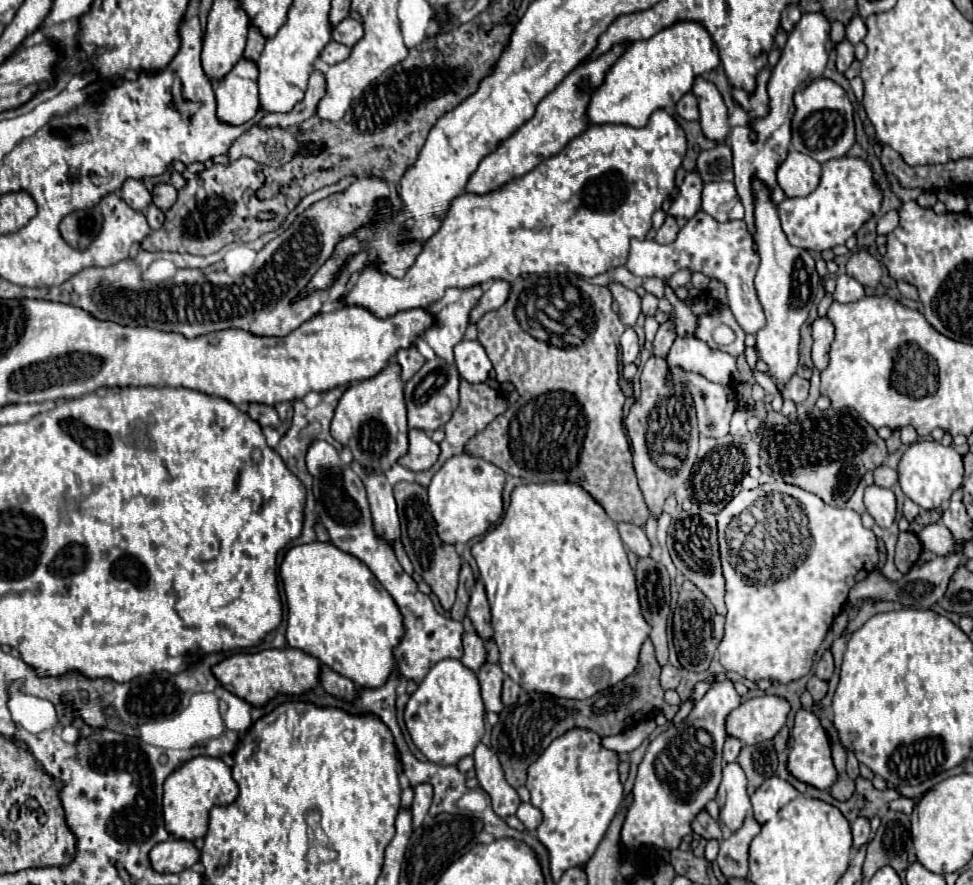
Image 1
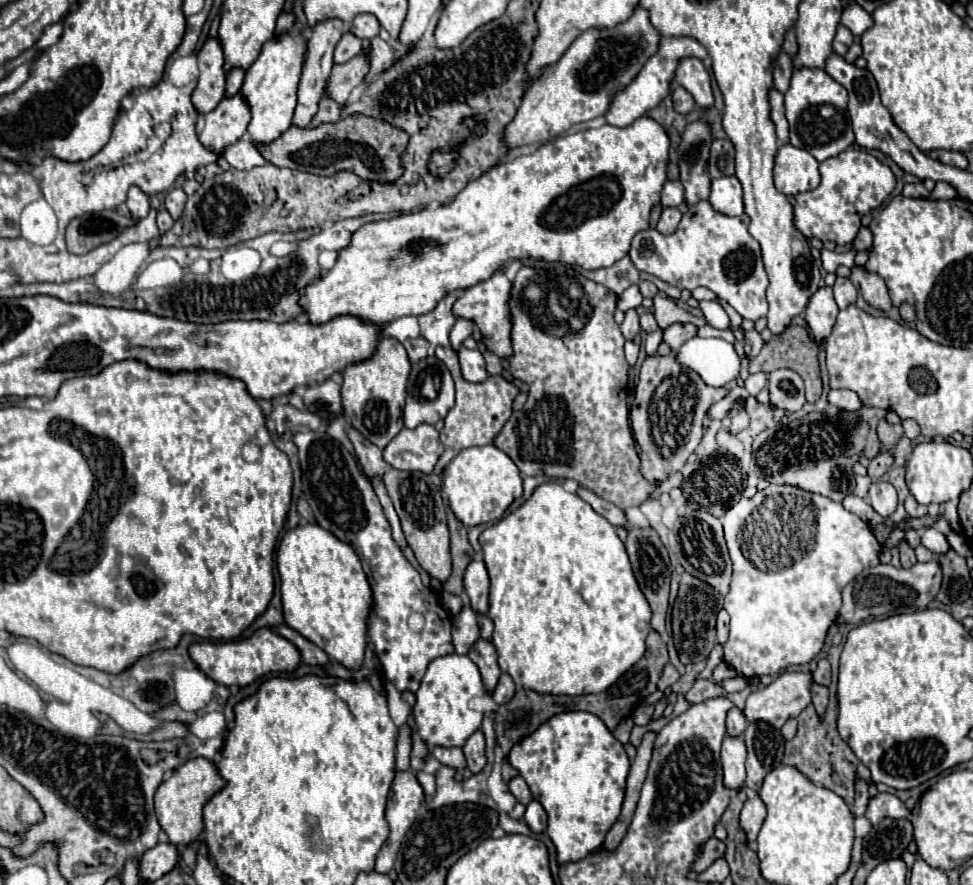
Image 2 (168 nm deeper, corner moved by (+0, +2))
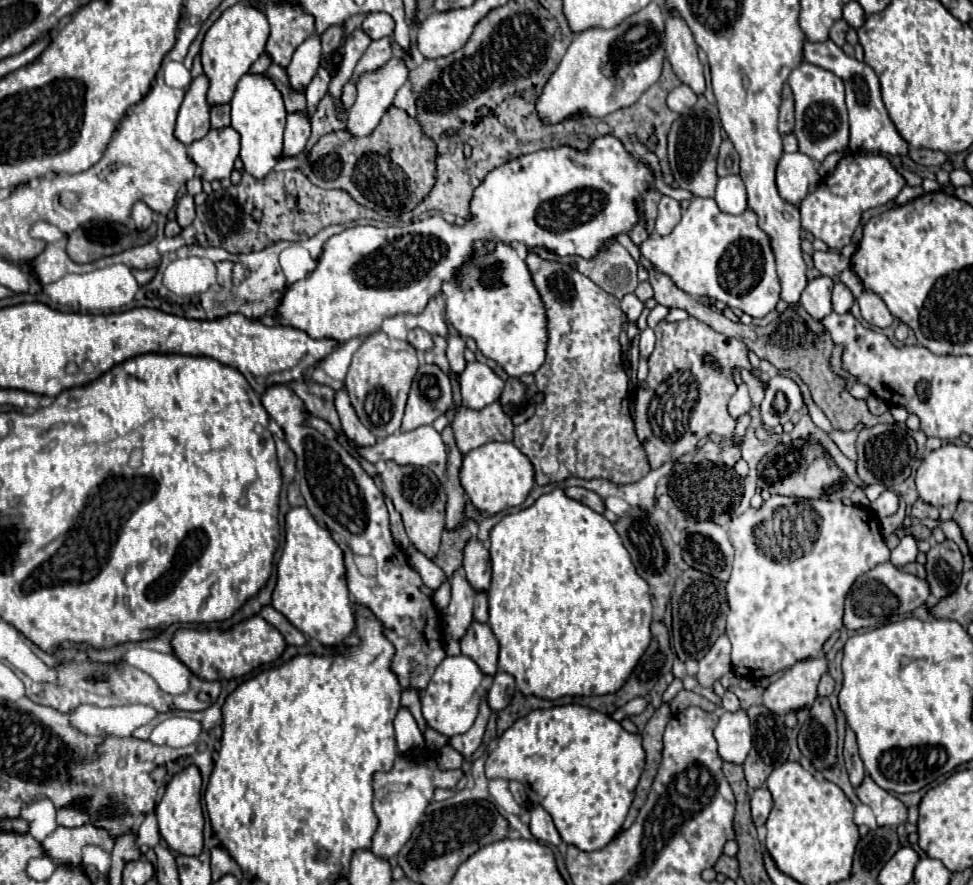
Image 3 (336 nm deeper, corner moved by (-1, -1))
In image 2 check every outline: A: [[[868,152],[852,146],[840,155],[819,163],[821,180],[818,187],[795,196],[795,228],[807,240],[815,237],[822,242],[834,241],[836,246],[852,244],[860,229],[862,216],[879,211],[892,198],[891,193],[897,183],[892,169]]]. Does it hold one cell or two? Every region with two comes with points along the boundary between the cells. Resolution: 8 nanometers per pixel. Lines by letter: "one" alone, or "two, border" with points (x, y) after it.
A: one

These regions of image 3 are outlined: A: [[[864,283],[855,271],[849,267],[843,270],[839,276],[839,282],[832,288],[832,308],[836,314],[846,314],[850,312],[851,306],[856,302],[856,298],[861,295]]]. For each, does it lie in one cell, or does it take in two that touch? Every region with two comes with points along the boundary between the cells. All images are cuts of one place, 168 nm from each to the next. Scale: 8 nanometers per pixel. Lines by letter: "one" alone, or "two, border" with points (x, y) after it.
A: two, border (839, 281), (850, 291), (855, 299)

